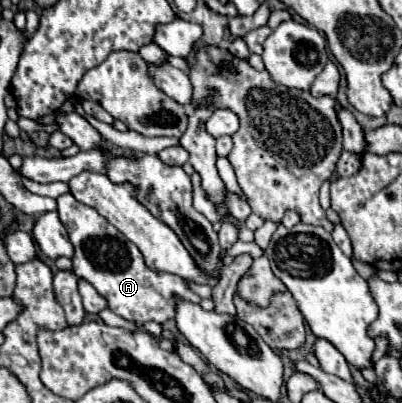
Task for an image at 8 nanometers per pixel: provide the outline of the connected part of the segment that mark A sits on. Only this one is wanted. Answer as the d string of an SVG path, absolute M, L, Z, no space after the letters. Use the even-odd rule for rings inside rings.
M63 194L57 198L57 212L75 248L73 272L77 274L77 278L85 278L87 282L91 282L95 290L107 300L109 310L113 310L117 316L137 324L149 320L163 324L175 318L177 298L193 304L201 302L201 298L193 290L189 290L189 286L175 274L157 274L155 270L149 270L137 246L131 248L129 240L115 226L111 226L91 206L77 202L73 194Z

